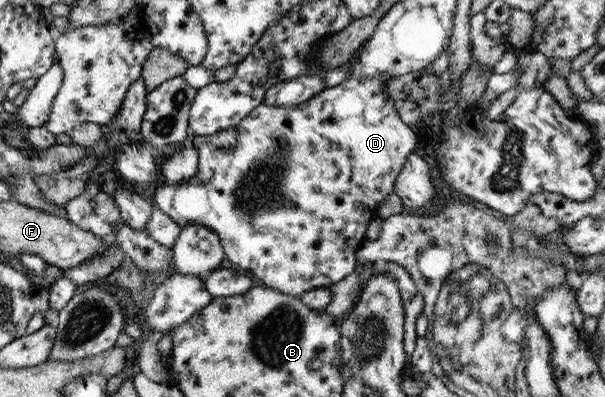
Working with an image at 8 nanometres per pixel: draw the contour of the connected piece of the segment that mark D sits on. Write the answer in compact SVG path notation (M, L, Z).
M374 75L374 77L350 77L347 81L343 81L341 84L338 84L338 86L334 86L334 88L325 88L325 90L322 90L321 93L318 93L316 96L313 96L310 98L310 100L307 100L305 103L292 105L291 107L279 106L279 107L272 107L271 105L267 104L259 104L257 108L248 113L248 116L245 116L241 123L238 126L238 140L235 147L231 149L221 149L217 146L214 146L212 144L208 144L208 142L198 142L198 144L194 144L193 139L193 145L197 150L199 154L199 161L197 166L196 174L193 176L191 180L183 181L182 183L179 183L175 186L173 185L164 185L158 189L155 189L153 192L154 195L151 196L150 202L154 202L154 205L158 207L158 209L162 209L166 215L170 216L170 219L172 221L179 224L180 227L183 227L184 225L204 225L212 231L214 231L218 238L220 239L220 242L222 243L223 250L225 252L225 257L232 262L234 267L237 268L244 268L244 270L248 270L252 273L252 276L256 276L258 279L262 280L262 282L266 285L266 287L272 288L273 290L276 290L278 292L282 292L286 295L292 295L292 296L300 296L304 292L320 288L320 287L331 287L332 284L335 284L336 282L339 282L340 280L343 280L344 277L349 276L352 273L356 272L356 263L357 263L357 249L361 246L363 241L366 239L366 229L368 228L368 224L370 224L370 221L372 220L372 216L376 216L377 208L380 206L380 203L384 202L384 197L386 195L390 194L390 192L394 191L394 185L396 185L396 177L400 175L400 171L402 171L402 167L404 167L404 163L406 163L406 157L410 155L410 153L415 152L416 144L418 144L418 136L416 133L414 133L414 129L411 128L410 125L407 125L400 119L400 115L398 115L398 111L394 109L394 101L392 101L392 97L385 96L383 94L387 90L385 90L385 87L389 84L389 81L391 80L390 77L382 77L382 75Z

